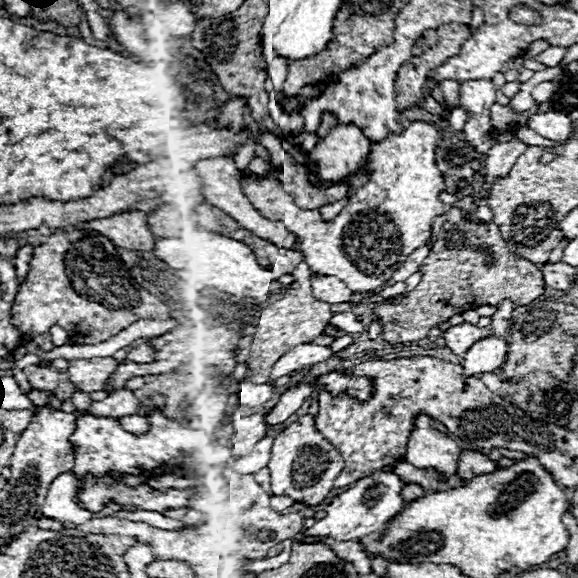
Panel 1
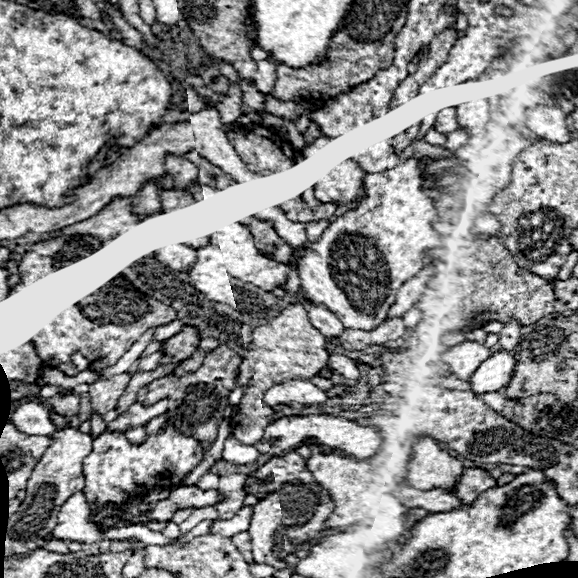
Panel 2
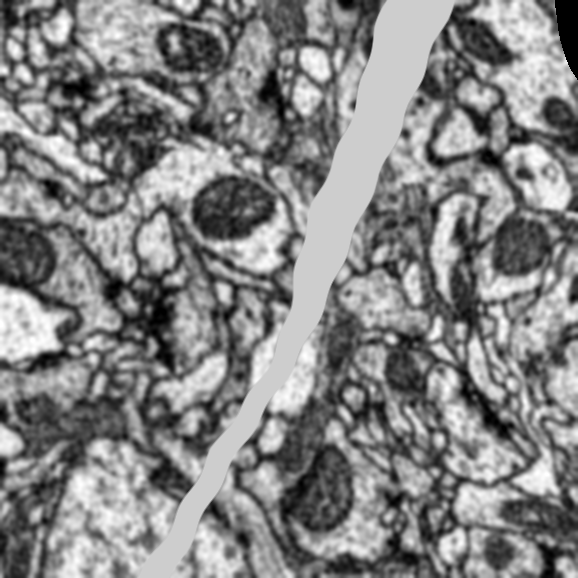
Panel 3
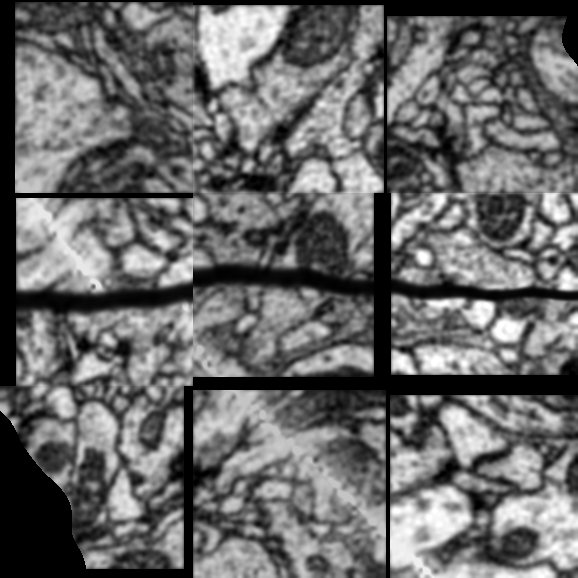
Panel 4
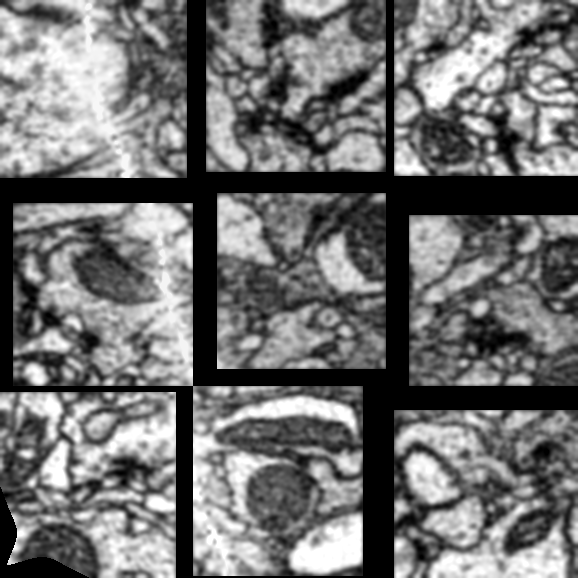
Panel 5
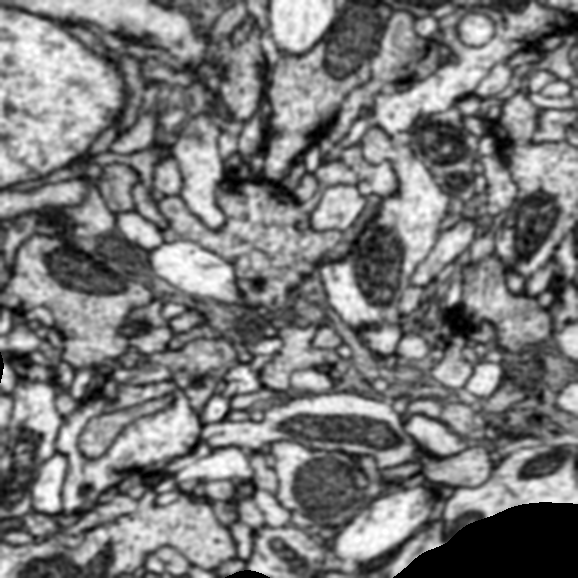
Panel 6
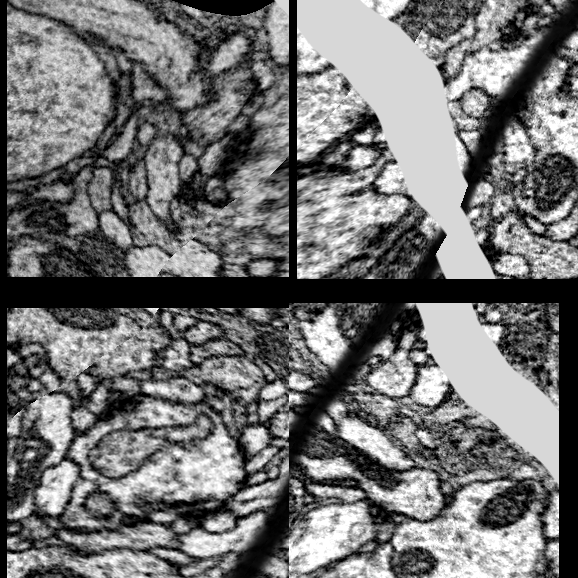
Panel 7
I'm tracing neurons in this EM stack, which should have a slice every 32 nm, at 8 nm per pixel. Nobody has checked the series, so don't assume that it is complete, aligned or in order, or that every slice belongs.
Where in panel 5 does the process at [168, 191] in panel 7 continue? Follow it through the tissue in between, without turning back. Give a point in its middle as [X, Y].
[210, 102]

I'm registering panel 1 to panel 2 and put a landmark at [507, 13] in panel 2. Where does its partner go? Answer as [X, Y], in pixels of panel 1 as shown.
[527, 17]

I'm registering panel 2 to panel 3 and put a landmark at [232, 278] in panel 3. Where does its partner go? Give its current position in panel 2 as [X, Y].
[301, 247]

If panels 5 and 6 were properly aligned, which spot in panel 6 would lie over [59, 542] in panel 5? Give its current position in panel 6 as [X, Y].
[50, 571]

